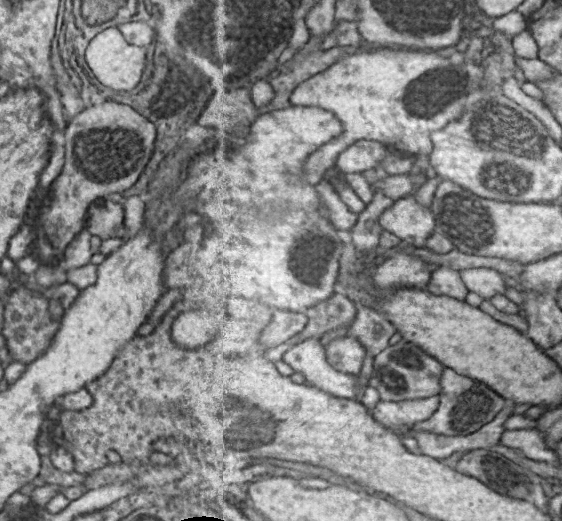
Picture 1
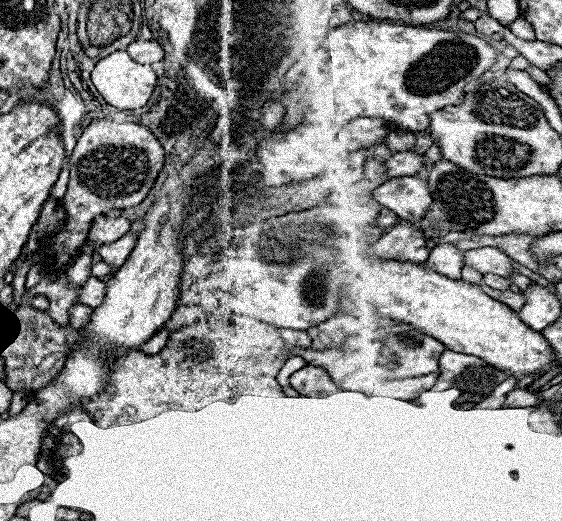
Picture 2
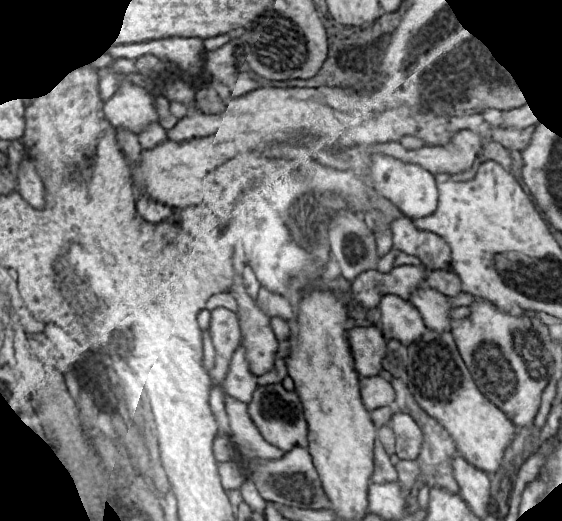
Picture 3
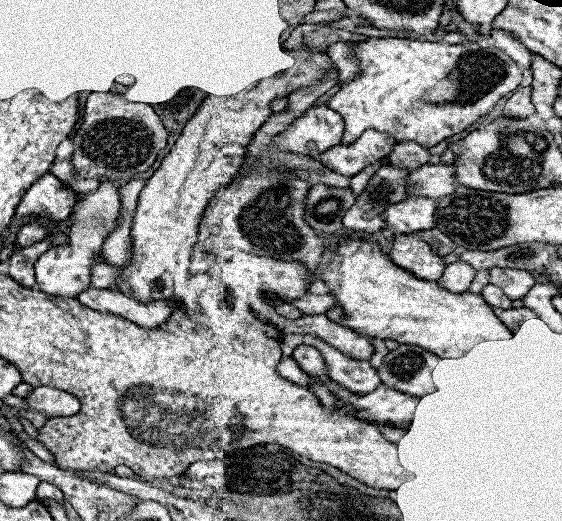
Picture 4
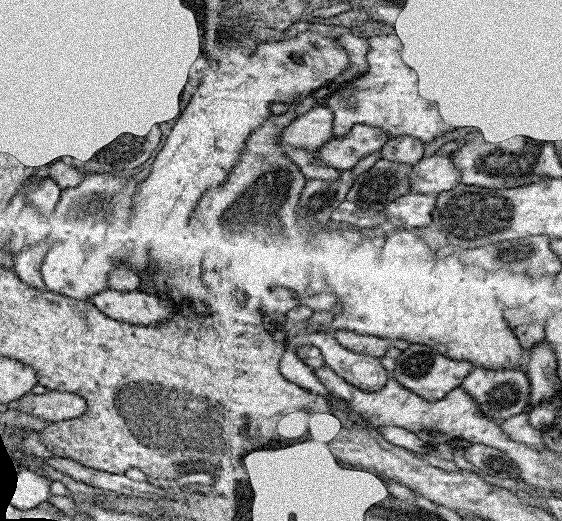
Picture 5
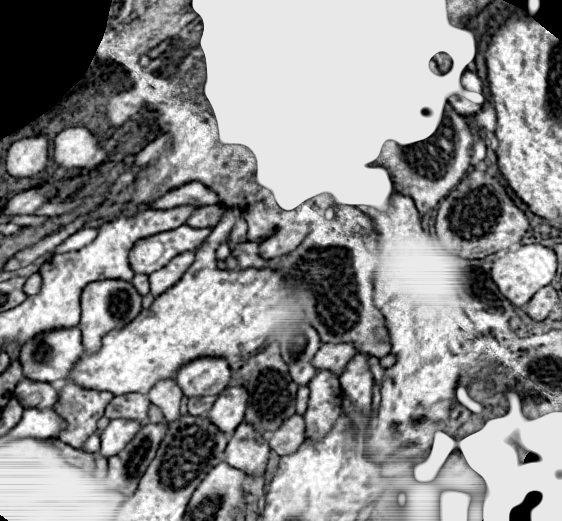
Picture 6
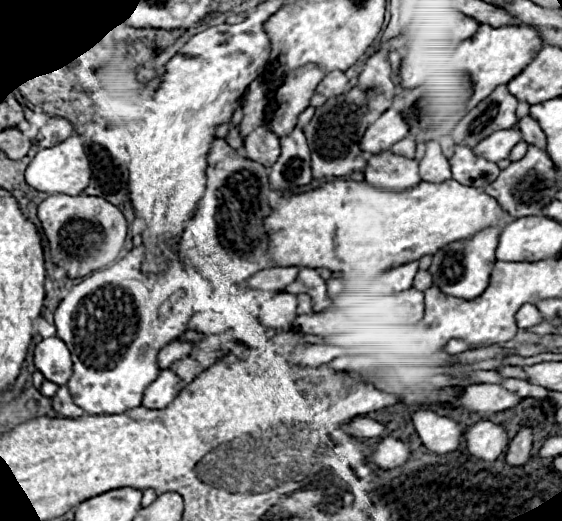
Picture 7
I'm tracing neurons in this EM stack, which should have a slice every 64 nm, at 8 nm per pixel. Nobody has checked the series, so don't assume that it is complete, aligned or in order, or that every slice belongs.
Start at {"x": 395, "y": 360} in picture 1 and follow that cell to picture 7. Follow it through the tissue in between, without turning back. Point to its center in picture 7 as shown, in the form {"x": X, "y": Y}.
{"x": 462, "y": 270}

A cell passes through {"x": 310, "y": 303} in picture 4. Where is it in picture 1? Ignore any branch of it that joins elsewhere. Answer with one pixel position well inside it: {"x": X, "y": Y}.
{"x": 339, "y": 312}

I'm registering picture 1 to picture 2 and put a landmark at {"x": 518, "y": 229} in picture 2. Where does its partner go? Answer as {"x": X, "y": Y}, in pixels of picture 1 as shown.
{"x": 522, "y": 250}

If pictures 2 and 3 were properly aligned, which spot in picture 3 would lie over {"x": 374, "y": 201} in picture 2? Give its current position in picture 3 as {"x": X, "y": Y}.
{"x": 378, "y": 300}

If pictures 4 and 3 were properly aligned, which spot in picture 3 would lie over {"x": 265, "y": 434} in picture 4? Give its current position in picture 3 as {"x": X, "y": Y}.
{"x": 127, "y": 370}

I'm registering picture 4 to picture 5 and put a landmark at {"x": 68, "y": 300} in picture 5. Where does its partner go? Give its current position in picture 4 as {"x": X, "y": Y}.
{"x": 59, "y": 298}

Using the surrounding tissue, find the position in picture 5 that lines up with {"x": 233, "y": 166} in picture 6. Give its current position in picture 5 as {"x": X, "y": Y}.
{"x": 245, "y": 359}

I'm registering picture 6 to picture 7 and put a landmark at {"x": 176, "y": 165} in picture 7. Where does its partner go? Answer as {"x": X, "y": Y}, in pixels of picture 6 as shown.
{"x": 412, "y": 317}

